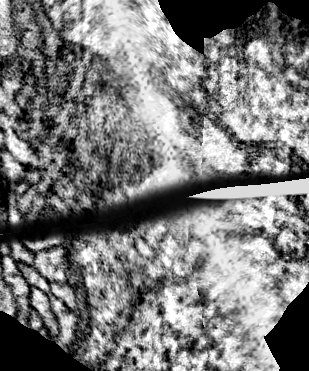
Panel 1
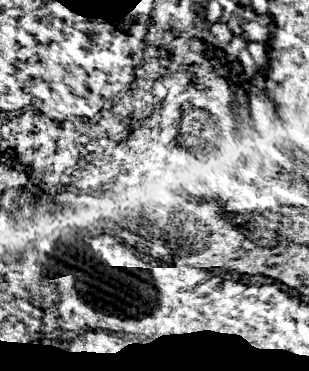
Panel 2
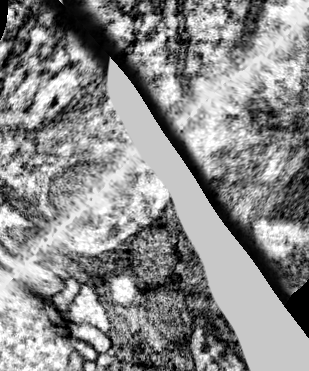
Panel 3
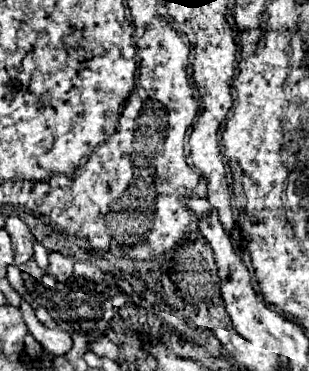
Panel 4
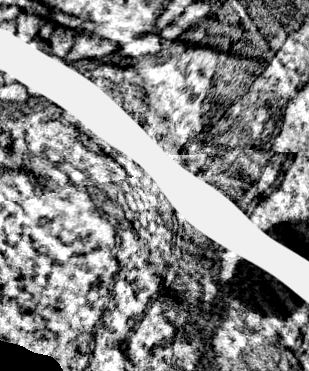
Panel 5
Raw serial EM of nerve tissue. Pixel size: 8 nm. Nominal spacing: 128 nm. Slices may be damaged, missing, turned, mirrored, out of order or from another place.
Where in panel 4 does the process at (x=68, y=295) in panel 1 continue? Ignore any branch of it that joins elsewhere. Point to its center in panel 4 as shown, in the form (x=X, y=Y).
(x=39, y=254)

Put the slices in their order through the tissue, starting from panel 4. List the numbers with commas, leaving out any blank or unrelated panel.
4, 1, 3, 5, 2

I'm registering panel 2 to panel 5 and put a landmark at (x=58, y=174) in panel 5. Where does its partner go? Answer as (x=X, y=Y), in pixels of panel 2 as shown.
(x=139, y=107)

